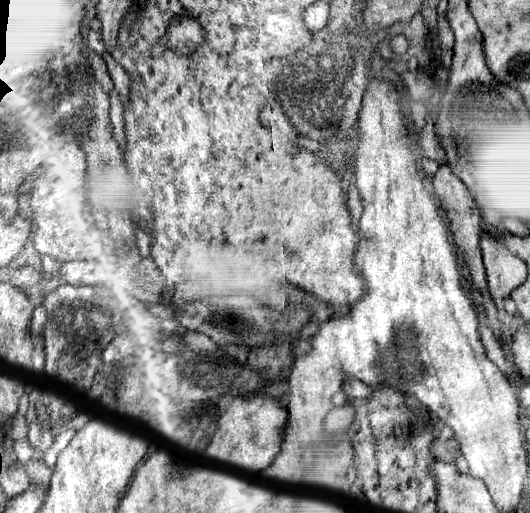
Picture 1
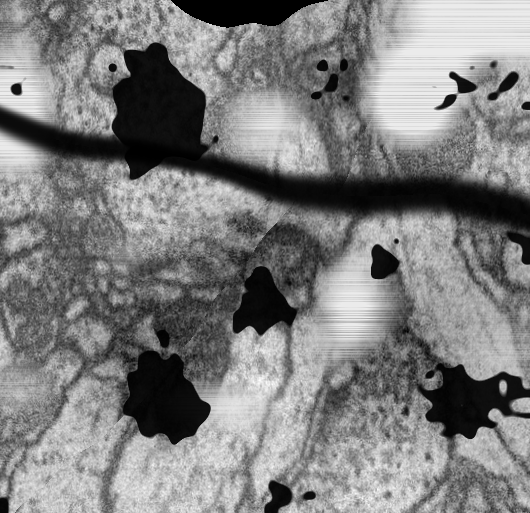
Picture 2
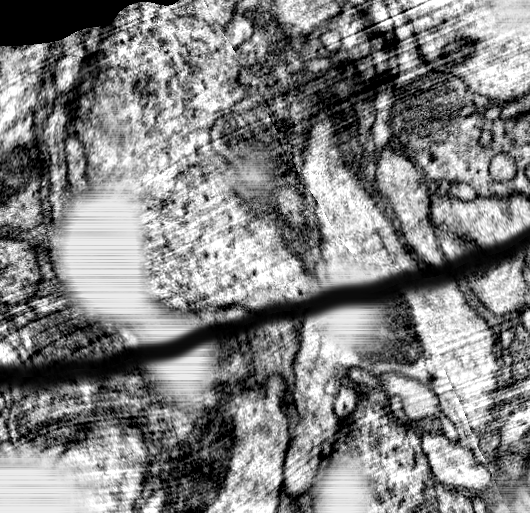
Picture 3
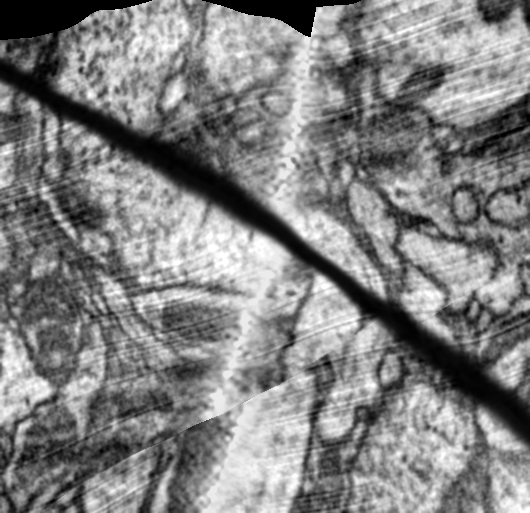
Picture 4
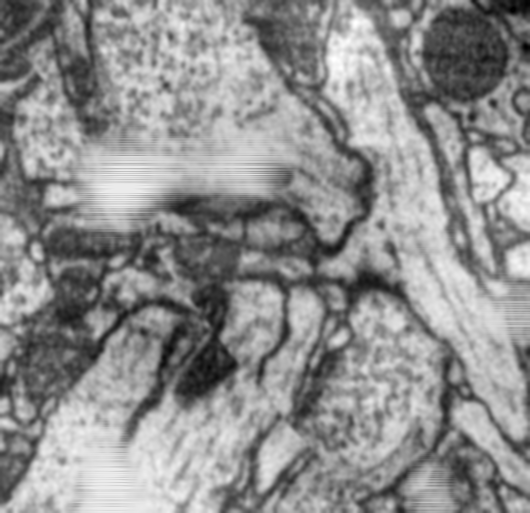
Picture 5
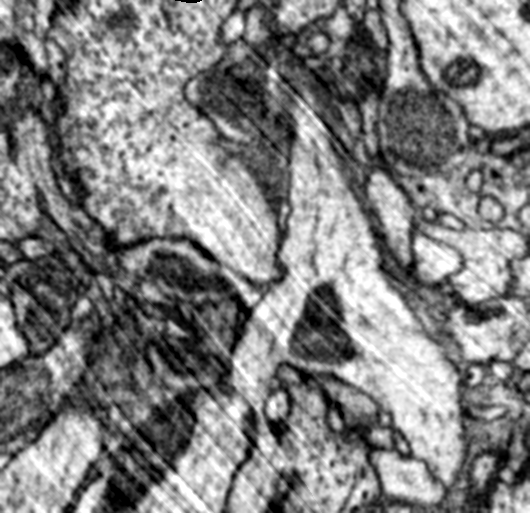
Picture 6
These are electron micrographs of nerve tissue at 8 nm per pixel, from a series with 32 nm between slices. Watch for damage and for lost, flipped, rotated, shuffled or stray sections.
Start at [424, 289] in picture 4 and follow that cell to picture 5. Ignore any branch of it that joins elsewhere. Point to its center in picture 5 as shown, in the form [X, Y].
[489, 179]

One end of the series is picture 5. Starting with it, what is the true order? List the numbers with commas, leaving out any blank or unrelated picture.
5, 2, 1, 6, 3, 4

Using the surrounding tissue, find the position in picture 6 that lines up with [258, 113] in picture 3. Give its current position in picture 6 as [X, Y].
[233, 73]

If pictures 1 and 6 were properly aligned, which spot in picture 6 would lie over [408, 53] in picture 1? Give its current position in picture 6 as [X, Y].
[332, 50]

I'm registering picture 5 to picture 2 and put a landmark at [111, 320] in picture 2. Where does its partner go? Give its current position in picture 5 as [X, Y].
[155, 274]

